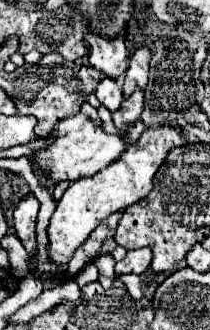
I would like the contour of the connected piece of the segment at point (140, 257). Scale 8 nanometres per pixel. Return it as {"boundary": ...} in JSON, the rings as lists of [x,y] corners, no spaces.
{"boundary":[[[139,248],[139,250],[131,250],[127,252],[127,256],[123,260],[119,260],[115,264],[115,274],[143,274],[149,270],[149,262],[151,262],[151,250],[149,248]]]}

